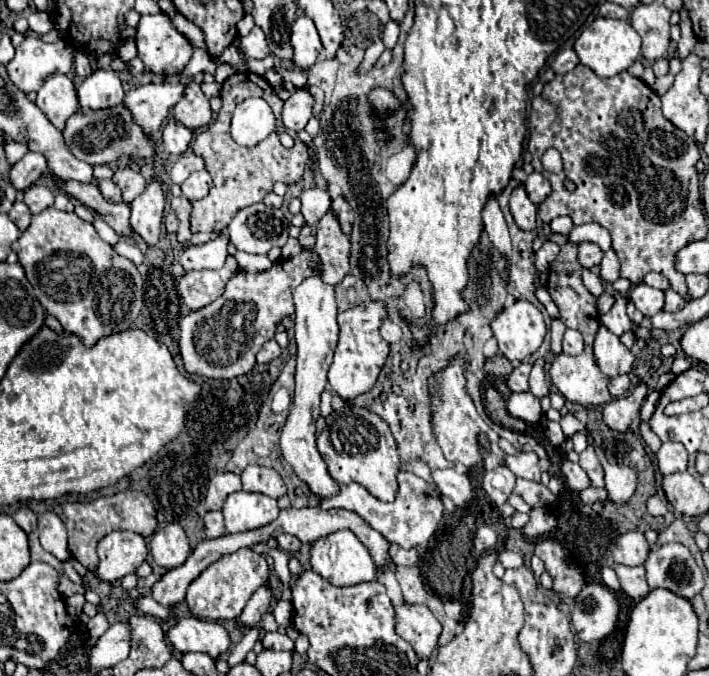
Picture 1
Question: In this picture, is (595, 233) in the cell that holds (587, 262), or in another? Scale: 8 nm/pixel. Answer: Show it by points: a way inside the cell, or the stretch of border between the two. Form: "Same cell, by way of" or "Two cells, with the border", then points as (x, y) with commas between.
Two cells, with the border (579, 245), (582, 242), (593, 242), (594, 244), (598, 244), (598, 246), (600, 246), (600, 248), (604, 252)

